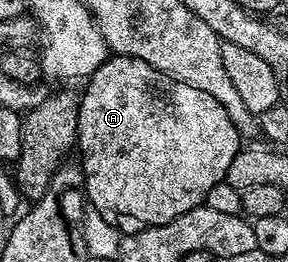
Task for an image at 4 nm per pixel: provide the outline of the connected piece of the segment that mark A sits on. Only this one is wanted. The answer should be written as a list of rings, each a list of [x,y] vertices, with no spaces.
[[[114,54],[108,55],[107,61],[86,81],[85,87],[87,89],[79,96],[77,156],[79,152],[80,158],[78,157],[78,159],[81,161],[83,170],[83,188],[85,193],[87,192],[87,200],[91,203],[90,207],[97,214],[101,214],[101,218],[105,218],[105,222],[109,222],[109,226],[118,228],[120,233],[126,234],[139,232],[142,228],[152,228],[154,224],[173,222],[173,218],[200,207],[209,194],[209,190],[213,189],[213,186],[217,186],[218,183],[226,181],[229,166],[232,165],[233,158],[237,158],[241,147],[241,141],[239,141],[241,133],[239,127],[229,118],[229,114],[225,114],[225,106],[221,106],[221,102],[217,102],[217,98],[213,98],[213,94],[205,94],[205,90],[197,90],[197,86],[189,86],[185,82],[161,74],[161,70],[149,66],[149,62],[141,62],[141,58],[129,58]]]

